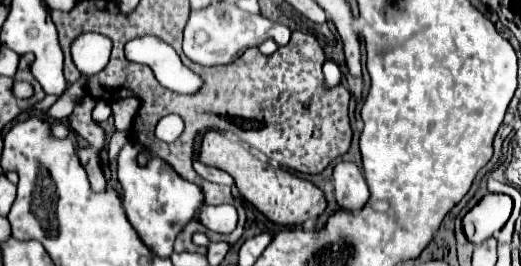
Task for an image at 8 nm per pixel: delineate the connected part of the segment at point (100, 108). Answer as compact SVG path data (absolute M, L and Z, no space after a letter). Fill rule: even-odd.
M97 100L97 104L95 104L91 116L93 116L93 120L97 120L97 122L107 120L107 118L111 116L111 104L105 102L105 100Z

